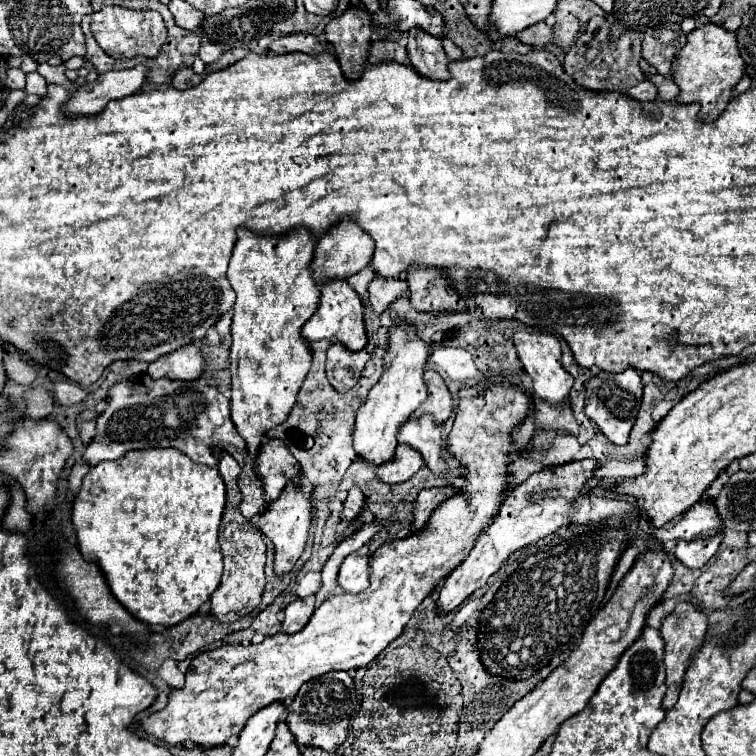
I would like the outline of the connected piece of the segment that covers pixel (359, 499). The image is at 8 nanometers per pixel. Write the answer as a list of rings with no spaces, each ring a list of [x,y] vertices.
[[[352,488],[348,492],[348,498],[344,502],[344,510],[340,514],[342,520],[354,520],[360,514],[362,506],[364,506],[364,494],[362,494],[362,490],[360,488]]]

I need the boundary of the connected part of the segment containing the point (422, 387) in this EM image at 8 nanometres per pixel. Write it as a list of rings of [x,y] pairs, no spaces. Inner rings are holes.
[[[406,322],[394,324],[386,354],[386,370],[378,380],[378,384],[370,390],[366,402],[360,406],[354,426],[356,452],[362,458],[374,462],[376,466],[388,462],[388,458],[394,456],[394,450],[398,446],[396,434],[400,432],[400,426],[426,400],[426,384],[422,380],[426,358],[428,358],[426,344],[414,334],[414,326]]]

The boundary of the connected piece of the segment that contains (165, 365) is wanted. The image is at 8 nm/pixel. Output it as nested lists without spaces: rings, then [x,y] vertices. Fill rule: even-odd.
[[[188,344],[170,352],[168,356],[160,356],[156,362],[148,366],[150,376],[168,376],[176,380],[196,380],[204,372],[204,354],[202,348]]]

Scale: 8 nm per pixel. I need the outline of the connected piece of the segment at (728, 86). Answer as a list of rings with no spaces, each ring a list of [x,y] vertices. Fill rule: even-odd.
[[[704,24],[688,34],[686,46],[676,56],[676,84],[680,86],[678,102],[700,102],[700,118],[716,120],[716,116],[728,106],[732,100],[734,88],[744,74],[744,60],[740,56],[738,40],[734,32],[724,30],[718,24]]]

